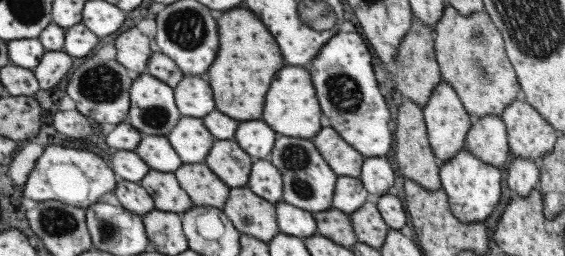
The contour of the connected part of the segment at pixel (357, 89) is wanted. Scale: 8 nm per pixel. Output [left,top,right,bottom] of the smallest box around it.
[308,33,392,158]

